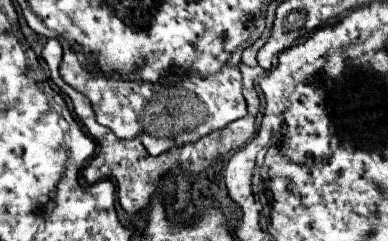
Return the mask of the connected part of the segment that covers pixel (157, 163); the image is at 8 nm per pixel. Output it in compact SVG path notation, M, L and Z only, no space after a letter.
M47 40L43 52L41 52L41 58L45 60L45 64L49 66L49 74L51 74L51 80L61 88L63 94L67 94L73 102L73 112L75 116L83 122L83 126L87 128L87 132L99 142L99 154L95 154L95 158L87 164L87 168L83 170L83 178L89 182L89 184L95 184L97 180L117 180L117 188L121 190L121 208L127 212L127 214L139 214L143 208L149 206L151 198L159 192L159 186L161 182L173 174L173 182L175 182L175 210L177 212L183 212L191 200L191 186L193 186L193 178L197 174L201 174L205 168L209 168L219 156L231 152L231 150L239 150L241 146L245 146L245 142L249 142L255 134L255 118L259 114L259 96L257 96L257 78L261 78L265 74L265 70L261 66L245 66L245 64L239 64L242 75L242 93L245 96L245 102L247 102L247 114L235 122L231 122L229 126L225 126L223 130L219 132L211 132L207 134L205 138L197 140L195 144L185 144L181 148L173 148L161 156L149 156L145 146L141 144L139 138L133 138L133 142L127 142L127 140L121 140L117 136L113 136L113 132L109 132L109 128L101 126L97 120L95 120L95 114L93 114L93 108L89 104L89 100L85 96L81 96L79 92L75 92L71 86L67 86L61 76L59 76L59 64L61 64L61 56L63 56L63 50L59 46L57 40Z

